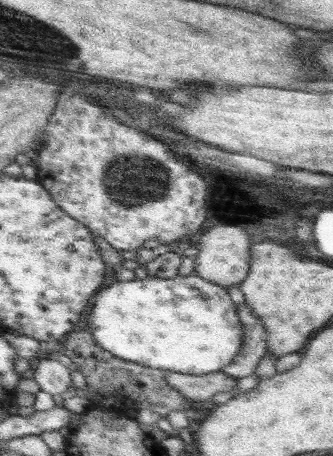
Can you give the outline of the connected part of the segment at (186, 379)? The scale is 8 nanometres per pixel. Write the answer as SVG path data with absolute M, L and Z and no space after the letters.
M167 370L165 378L168 385L189 401L209 401L216 393L231 391L237 384L235 379L220 372L186 374Z

